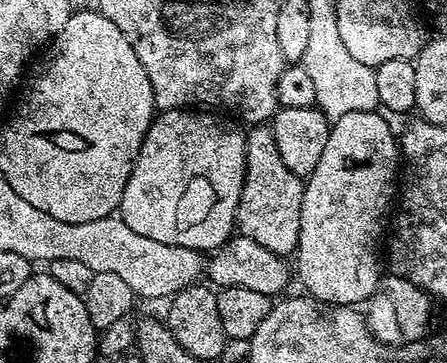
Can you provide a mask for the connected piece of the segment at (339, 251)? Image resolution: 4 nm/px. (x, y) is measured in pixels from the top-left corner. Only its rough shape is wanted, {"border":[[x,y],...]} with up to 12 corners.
{"border":[[388,169],[312,173],[294,254],[303,292],[360,307],[382,276]]}

